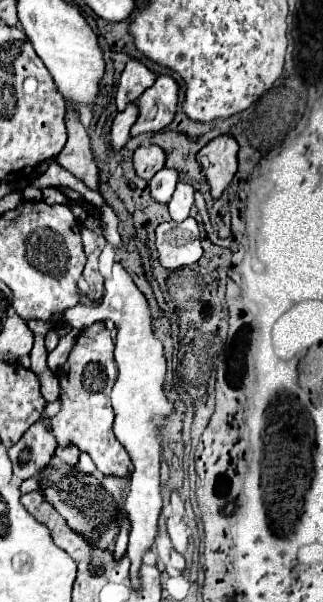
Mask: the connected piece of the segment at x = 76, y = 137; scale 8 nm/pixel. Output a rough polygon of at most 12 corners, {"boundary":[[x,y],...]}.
{"boundary":[[70,103],[68,141],[56,159],[90,189],[98,189],[98,167],[90,137]]}

